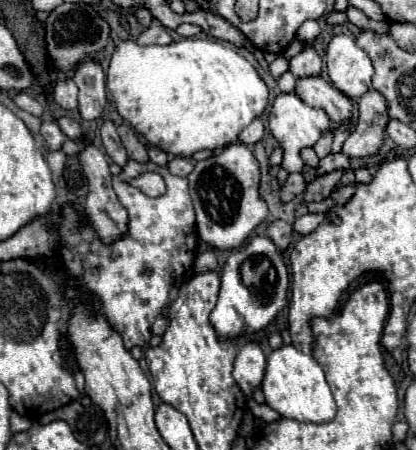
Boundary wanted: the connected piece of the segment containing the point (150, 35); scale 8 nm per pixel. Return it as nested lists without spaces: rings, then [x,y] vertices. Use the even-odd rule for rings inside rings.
[[[153,19],[151,27],[145,29],[145,31],[139,35],[139,39],[137,39],[139,45],[169,45],[171,41],[173,41],[171,35],[167,33],[167,29],[165,29],[157,19]]]

